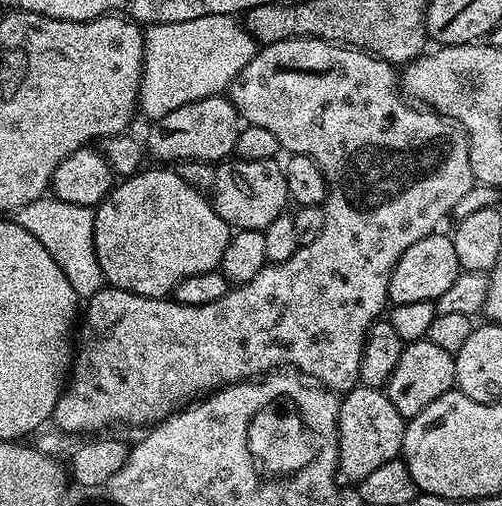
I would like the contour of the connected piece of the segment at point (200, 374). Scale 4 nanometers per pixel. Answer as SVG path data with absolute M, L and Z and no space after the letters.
M291 38L269 46L261 45L250 60L250 64L246 64L246 68L242 68L242 72L238 72L238 76L233 80L230 97L241 119L247 125L267 128L278 139L281 151L289 155L305 154L318 160L326 187L326 197L322 203L326 225L322 227L322 233L310 244L300 246L285 262L264 266L262 272L254 276L254 280L239 283L235 288L229 289L228 294L222 296L222 300L214 300L214 304L183 306L174 300L147 298L138 296L134 292L111 288L102 289L93 298L87 299L88 311L85 314L83 311L82 314L82 325L78 330L78 345L74 350L74 365L71 367L64 393L60 395L51 417L57 431L68 436L70 434L92 436L103 431L100 429L110 425L111 422L129 422L132 426L147 427L149 424L162 422L172 414L185 409L189 403L201 396L207 396L225 386L231 386L233 382L246 382L269 372L279 371L281 368L291 368L333 392L353 390L360 380L364 339L367 338L372 325L381 321L389 305L390 276L398 260L402 260L402 252L406 252L410 244L418 244L418 240L422 240L427 234L437 233L439 226L436 225L444 217L447 219L451 215L454 204L458 204L458 200L462 200L462 196L466 196L466 192L470 192L470 188L474 185L467 133L461 130L452 119L445 118L434 110L421 108L402 96L401 87L398 85L397 67L390 62L375 58L373 54L368 54L364 50L338 46L335 42L323 42L317 38Z

